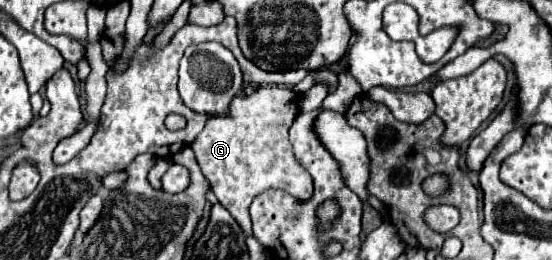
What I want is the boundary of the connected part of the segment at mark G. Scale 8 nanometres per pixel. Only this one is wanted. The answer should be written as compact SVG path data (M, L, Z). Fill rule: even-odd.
M260 87L252 95L236 95L228 113L210 117L202 133L190 145L214 195L246 235L252 233L248 207L258 193L266 189L282 189L301 202L313 194L312 177L294 159L292 145L288 141L288 129L296 115L296 93L292 93L292 89Z

